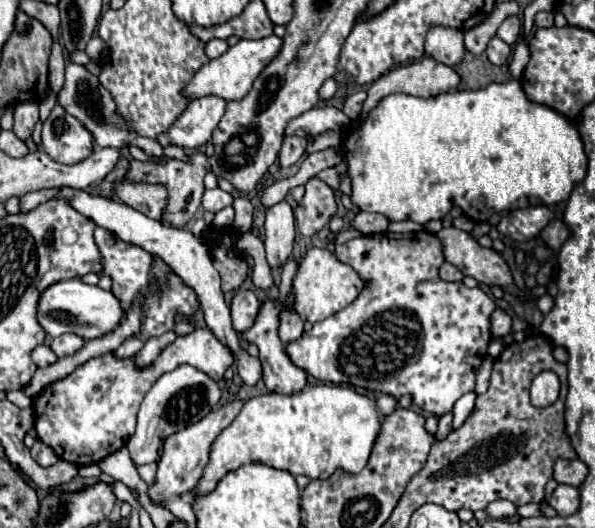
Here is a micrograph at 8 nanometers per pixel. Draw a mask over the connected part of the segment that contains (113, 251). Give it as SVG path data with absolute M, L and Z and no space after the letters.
M98 228L94 238L98 240L98 248L106 260L104 274L112 278L112 292L122 300L122 308L128 310L134 296L150 284L152 256L138 246L118 240L104 228Z

